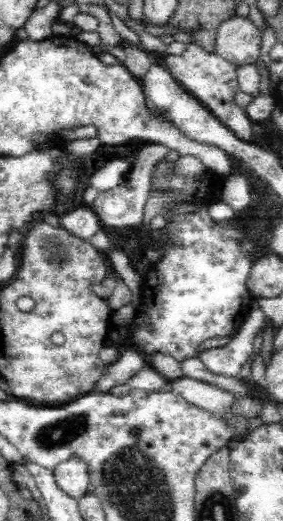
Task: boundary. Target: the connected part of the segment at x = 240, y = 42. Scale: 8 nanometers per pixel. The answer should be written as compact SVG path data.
M233 16L219 25L216 34L216 53L240 67L253 64L259 59L263 30L259 30L255 23L245 16Z

